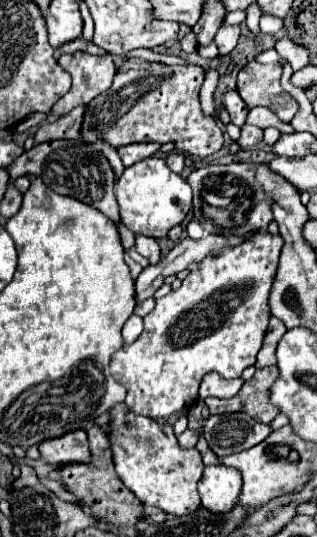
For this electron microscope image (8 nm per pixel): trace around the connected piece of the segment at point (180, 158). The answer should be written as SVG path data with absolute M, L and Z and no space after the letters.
M171 152L167 158L165 158L165 162L167 162L167 166L173 170L173 172L181 172L183 170L183 162L185 162L185 156L183 154L179 154L179 152Z

